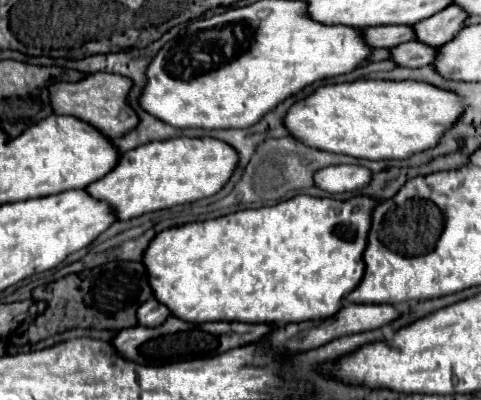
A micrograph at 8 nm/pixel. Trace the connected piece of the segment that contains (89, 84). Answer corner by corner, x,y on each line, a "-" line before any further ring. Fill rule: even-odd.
96,72
92,76
82,78
80,82
56,82
48,88
50,94
50,106
54,114
66,114
74,116
92,128
96,128
100,134
104,134
110,140
116,140
118,136
126,134
138,124
138,116
132,108
126,106
124,98
130,88
130,80
124,76
108,74
108,72

